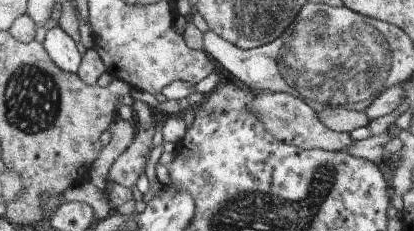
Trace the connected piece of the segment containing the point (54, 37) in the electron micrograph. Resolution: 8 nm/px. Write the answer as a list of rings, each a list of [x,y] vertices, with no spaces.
[[[55,26],[47,31],[44,45],[50,58],[63,71],[78,71],[79,65],[83,62],[82,54],[77,50],[76,41],[61,26]]]

